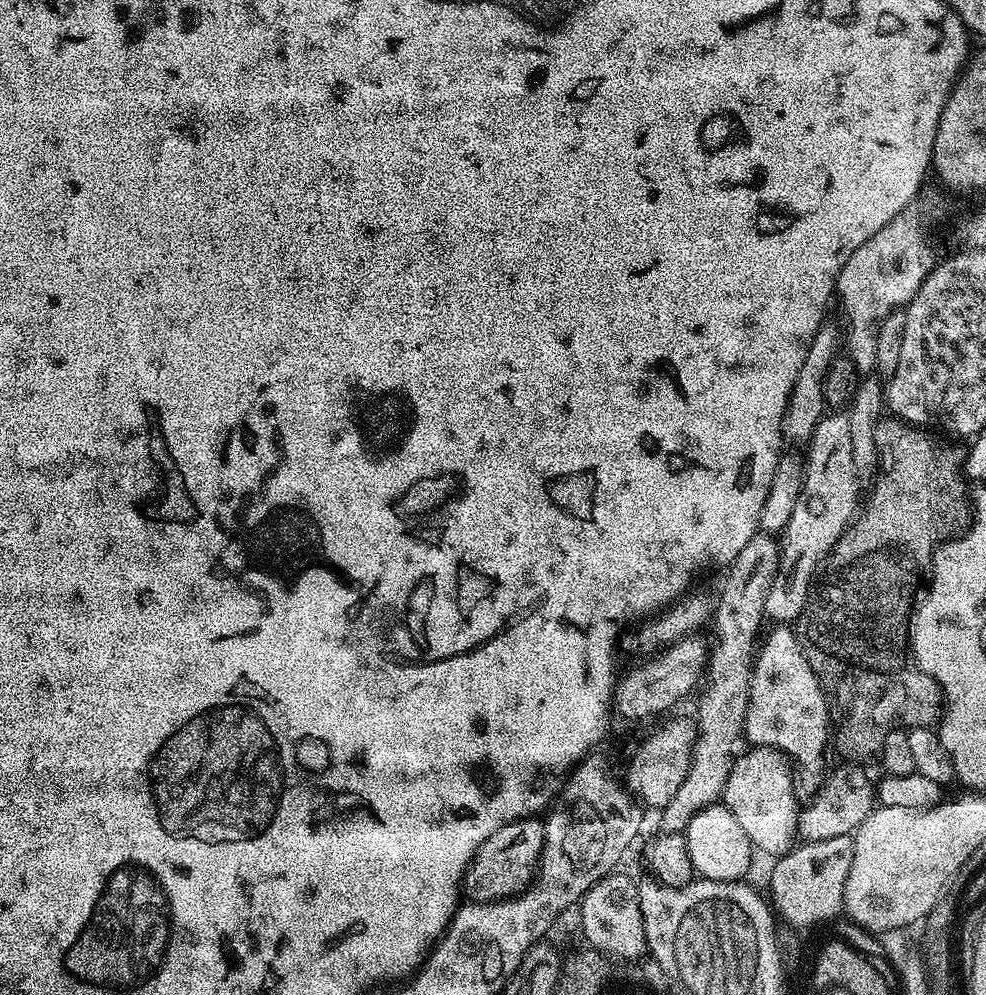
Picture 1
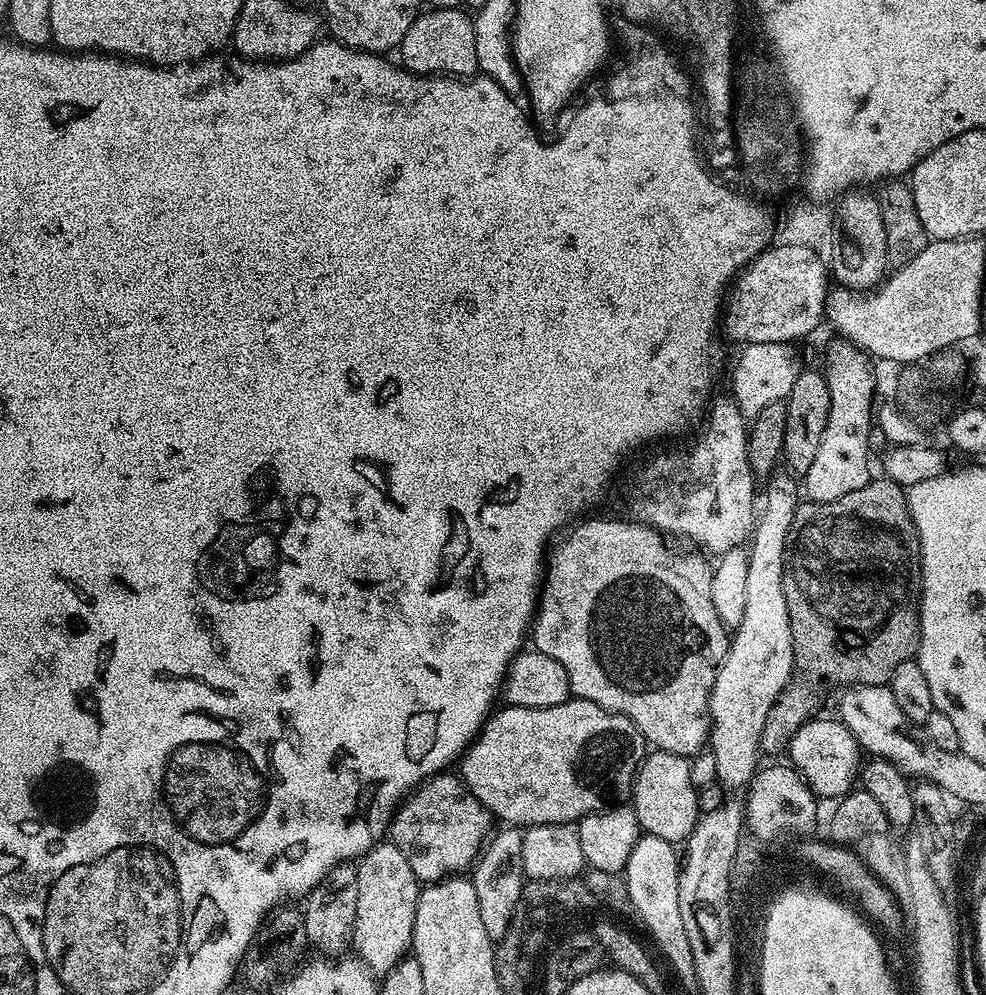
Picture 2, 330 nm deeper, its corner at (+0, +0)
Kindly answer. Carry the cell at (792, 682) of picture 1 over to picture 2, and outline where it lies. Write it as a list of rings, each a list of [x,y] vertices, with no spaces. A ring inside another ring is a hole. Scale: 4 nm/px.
[[[592,518],[581,519],[575,526],[569,527],[551,545],[550,555],[546,560],[546,575],[542,580],[542,595],[539,597],[538,607],[534,613],[534,623],[530,629],[531,643],[532,640],[536,643],[533,644],[535,651],[553,656],[558,662],[562,662],[562,670],[566,670],[566,678],[572,687],[573,697],[589,700],[611,712],[621,712],[626,718],[630,718],[630,722],[634,722],[636,729],[644,735],[645,741],[653,749],[691,758],[709,743],[708,691],[712,688],[714,666],[719,665],[722,659],[721,654],[727,653],[730,647],[729,633],[718,618],[714,610],[714,602],[710,598],[713,565],[707,564],[703,560],[705,559],[703,555],[700,557],[688,552],[683,556],[682,553],[668,548],[669,541],[650,524],[643,522],[627,524],[624,520],[588,519]]]

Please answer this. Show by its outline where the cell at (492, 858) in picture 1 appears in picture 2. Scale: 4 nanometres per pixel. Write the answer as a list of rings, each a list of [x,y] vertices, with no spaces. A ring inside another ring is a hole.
[[[441,774],[425,780],[404,797],[392,815],[390,842],[406,854],[406,862],[410,862],[417,880],[435,884],[453,874],[467,873],[475,865],[482,845],[493,831],[492,824],[492,813],[464,787],[459,775]]]

